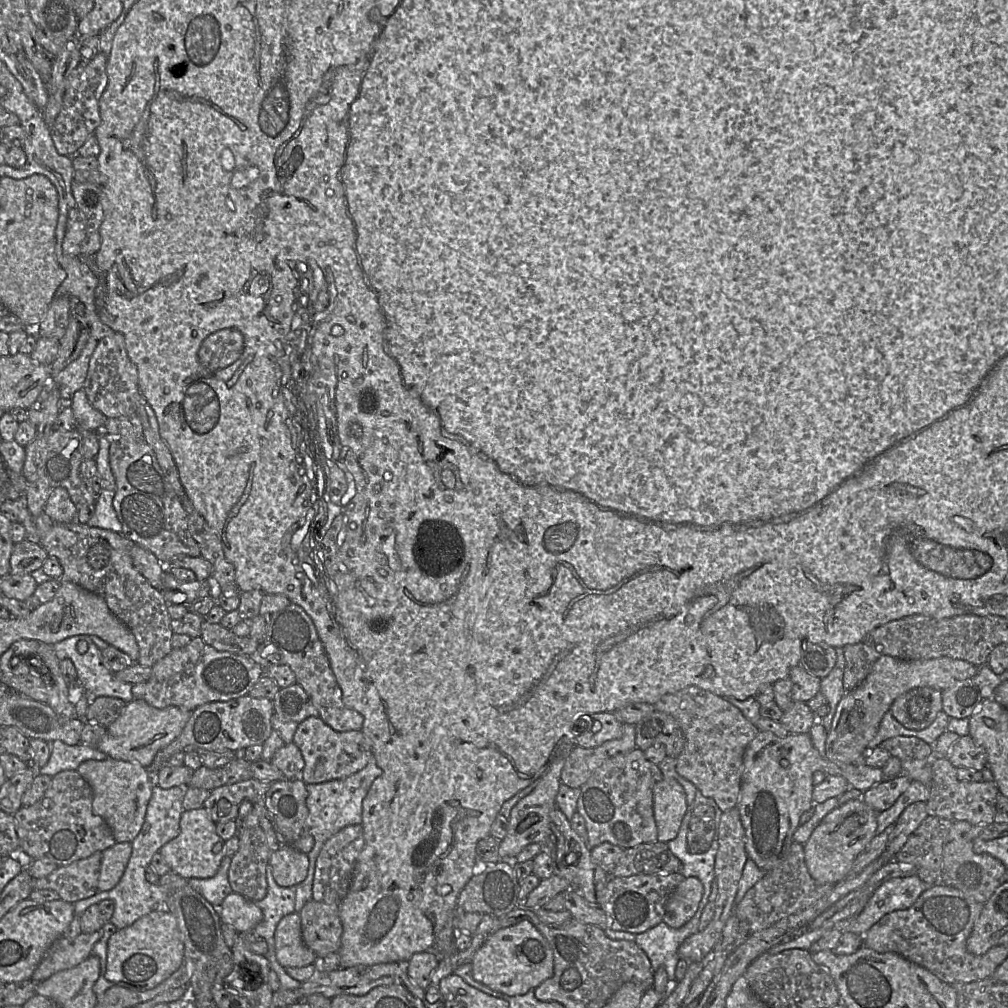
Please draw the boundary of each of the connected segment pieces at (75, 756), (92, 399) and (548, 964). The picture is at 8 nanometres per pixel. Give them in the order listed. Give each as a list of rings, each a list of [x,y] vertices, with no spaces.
[[[60,740],[50,743],[51,754],[45,766],[36,770],[36,774],[45,774],[50,777],[66,770],[77,770],[85,761],[102,761],[108,756],[96,747],[89,747],[82,743],[68,745]]]
[[[114,333],[99,340],[89,361],[87,375],[82,390],[91,405],[106,418],[129,417],[137,415],[138,372],[129,359],[125,349],[125,338],[121,333]]]
[[[528,920],[493,933],[475,953],[471,965],[474,980],[508,996],[534,990],[554,971],[553,952],[547,940]]]

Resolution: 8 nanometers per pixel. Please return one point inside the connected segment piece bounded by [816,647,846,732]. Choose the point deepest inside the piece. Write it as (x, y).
(831, 686)

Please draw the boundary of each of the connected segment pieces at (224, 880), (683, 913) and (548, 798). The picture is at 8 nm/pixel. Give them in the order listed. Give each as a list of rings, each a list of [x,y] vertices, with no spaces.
[[[225,856],[220,864],[218,872],[211,878],[188,879],[188,884],[216,908],[219,908],[223,900],[232,892],[229,883],[231,860],[231,857]]]
[[[685,878],[669,897],[662,922],[674,929],[688,923],[699,908],[703,890],[703,884],[699,879]]]
[[[557,756],[550,763],[546,772],[537,781],[534,790],[523,797],[512,808],[508,832],[505,838],[500,841],[500,860],[514,859],[529,844],[543,844],[546,841],[551,823],[551,812],[556,807],[556,796],[561,784],[561,771],[563,769],[565,757]]]

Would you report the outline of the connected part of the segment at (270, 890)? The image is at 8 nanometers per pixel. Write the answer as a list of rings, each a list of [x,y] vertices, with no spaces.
[[[269,863],[266,868],[266,880],[266,896],[260,901],[255,901],[263,912],[263,919],[253,928],[252,932],[262,937],[268,945],[265,957],[269,961],[271,969],[279,978],[279,990],[296,989],[301,983],[290,977],[285,968],[277,961],[274,941],[275,930],[279,921],[295,911],[296,886],[280,887],[273,878]]]

